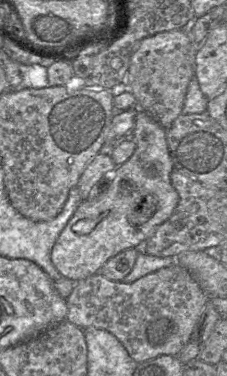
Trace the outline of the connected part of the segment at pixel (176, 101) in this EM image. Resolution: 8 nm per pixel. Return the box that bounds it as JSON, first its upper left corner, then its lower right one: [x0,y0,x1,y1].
[123,29,199,129]

